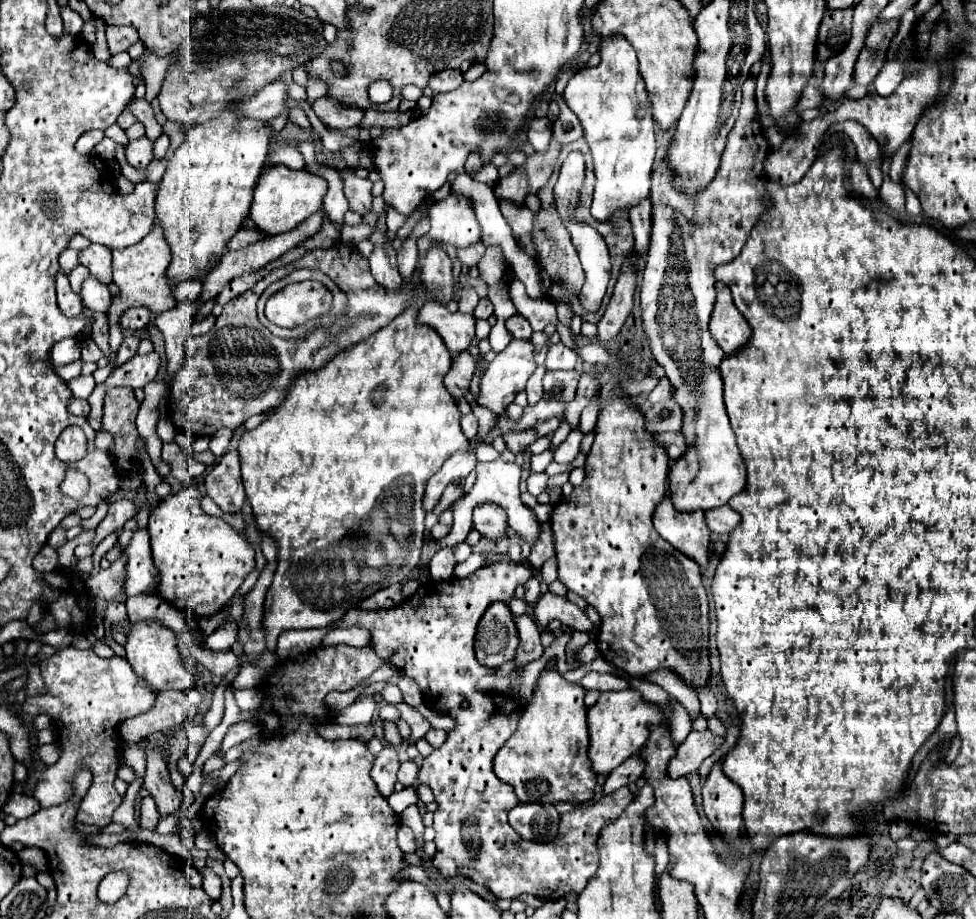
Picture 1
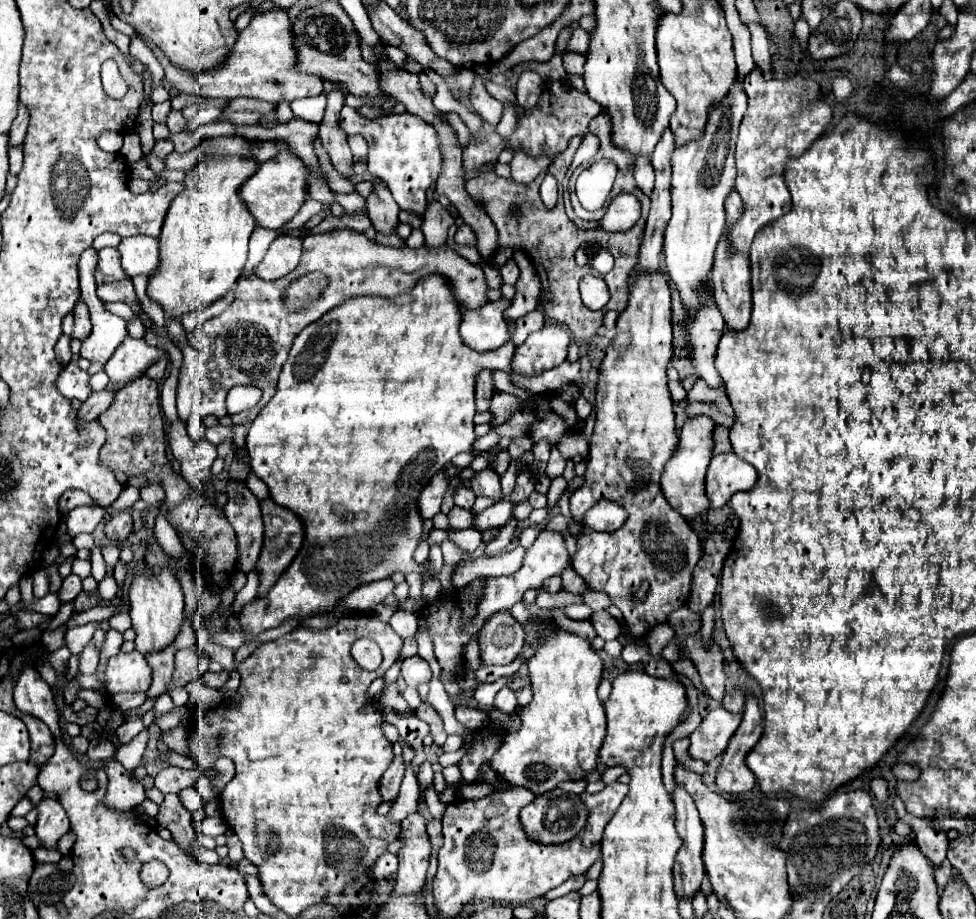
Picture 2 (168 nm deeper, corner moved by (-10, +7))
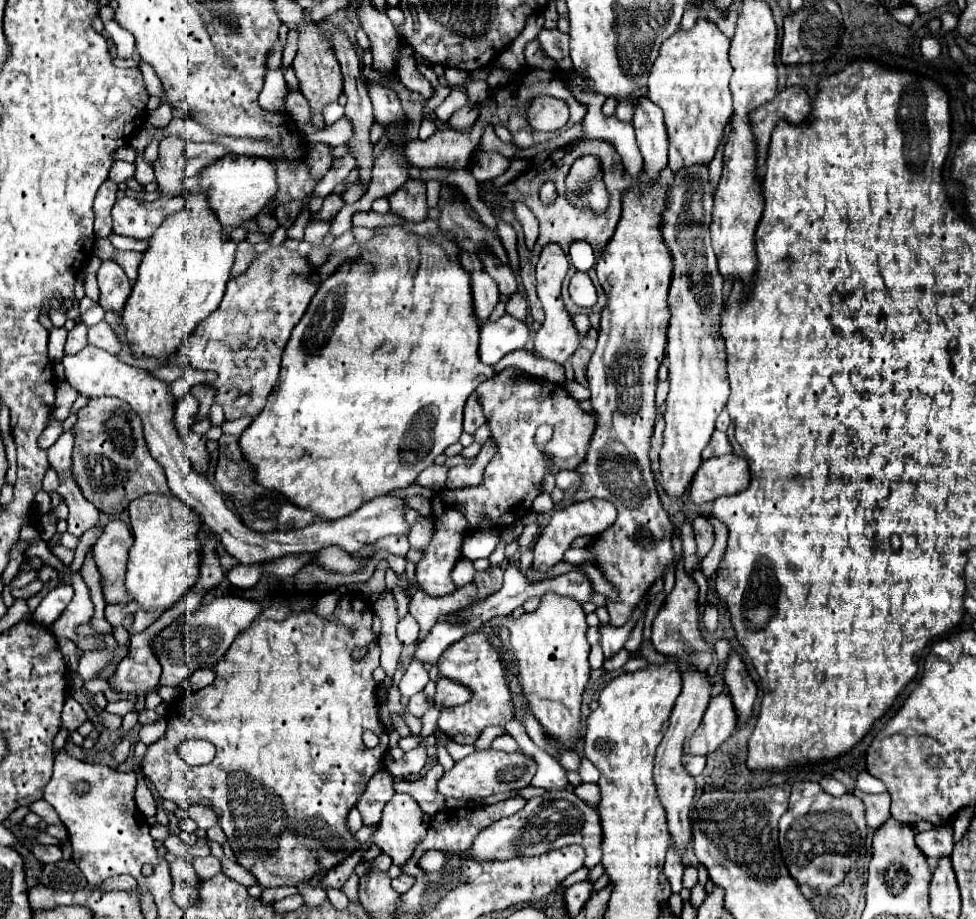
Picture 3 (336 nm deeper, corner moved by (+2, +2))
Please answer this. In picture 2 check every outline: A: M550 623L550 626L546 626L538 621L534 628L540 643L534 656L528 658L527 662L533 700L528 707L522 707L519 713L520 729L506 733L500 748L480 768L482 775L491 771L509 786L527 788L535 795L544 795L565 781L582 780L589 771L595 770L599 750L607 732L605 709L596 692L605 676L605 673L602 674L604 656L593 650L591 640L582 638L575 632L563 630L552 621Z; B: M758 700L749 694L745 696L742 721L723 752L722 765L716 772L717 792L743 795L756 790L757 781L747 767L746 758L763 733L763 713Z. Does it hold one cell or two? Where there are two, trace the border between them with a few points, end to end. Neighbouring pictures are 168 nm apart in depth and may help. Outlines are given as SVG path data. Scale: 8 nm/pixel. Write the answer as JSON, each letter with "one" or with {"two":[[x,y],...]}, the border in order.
{"A":"one","B":"one"}

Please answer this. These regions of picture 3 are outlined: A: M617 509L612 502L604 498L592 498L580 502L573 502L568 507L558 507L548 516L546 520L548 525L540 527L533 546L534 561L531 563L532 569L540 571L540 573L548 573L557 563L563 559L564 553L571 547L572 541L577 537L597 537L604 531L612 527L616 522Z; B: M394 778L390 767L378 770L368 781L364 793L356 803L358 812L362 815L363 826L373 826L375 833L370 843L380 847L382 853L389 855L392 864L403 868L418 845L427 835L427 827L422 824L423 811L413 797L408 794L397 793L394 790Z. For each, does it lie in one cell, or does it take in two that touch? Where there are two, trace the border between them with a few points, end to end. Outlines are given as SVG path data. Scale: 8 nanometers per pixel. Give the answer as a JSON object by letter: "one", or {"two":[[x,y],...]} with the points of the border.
{"A":"one","B":{"two":[[395,792],[383,807],[376,828]]}}

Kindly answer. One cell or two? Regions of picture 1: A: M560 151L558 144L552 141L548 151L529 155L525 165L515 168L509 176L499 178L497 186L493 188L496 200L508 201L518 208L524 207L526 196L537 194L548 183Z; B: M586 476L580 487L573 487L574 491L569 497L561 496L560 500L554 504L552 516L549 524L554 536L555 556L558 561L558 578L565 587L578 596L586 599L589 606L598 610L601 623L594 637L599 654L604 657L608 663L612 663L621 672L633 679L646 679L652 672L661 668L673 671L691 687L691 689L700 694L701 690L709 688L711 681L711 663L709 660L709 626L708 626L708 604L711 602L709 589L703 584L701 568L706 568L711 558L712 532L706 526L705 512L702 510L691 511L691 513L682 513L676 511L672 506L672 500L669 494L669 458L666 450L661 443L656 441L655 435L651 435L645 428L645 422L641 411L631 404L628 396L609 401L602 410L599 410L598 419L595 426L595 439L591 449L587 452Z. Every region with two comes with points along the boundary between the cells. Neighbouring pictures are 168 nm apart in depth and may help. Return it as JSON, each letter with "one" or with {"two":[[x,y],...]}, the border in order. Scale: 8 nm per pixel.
{"A":"one","B":{"two":[[667,495],[653,510],[653,529],[664,540],[692,558],[701,567]]}}

